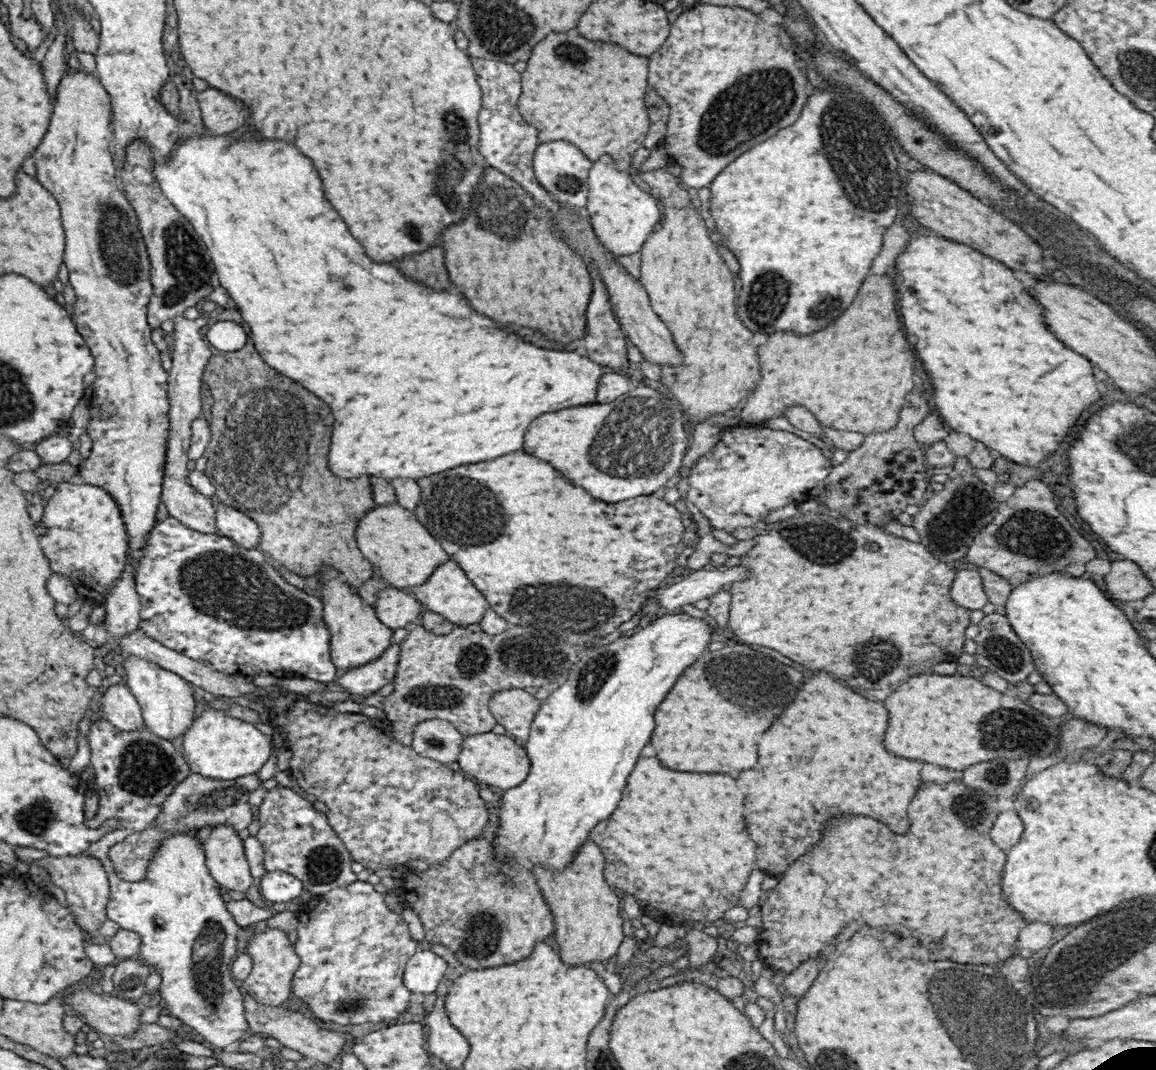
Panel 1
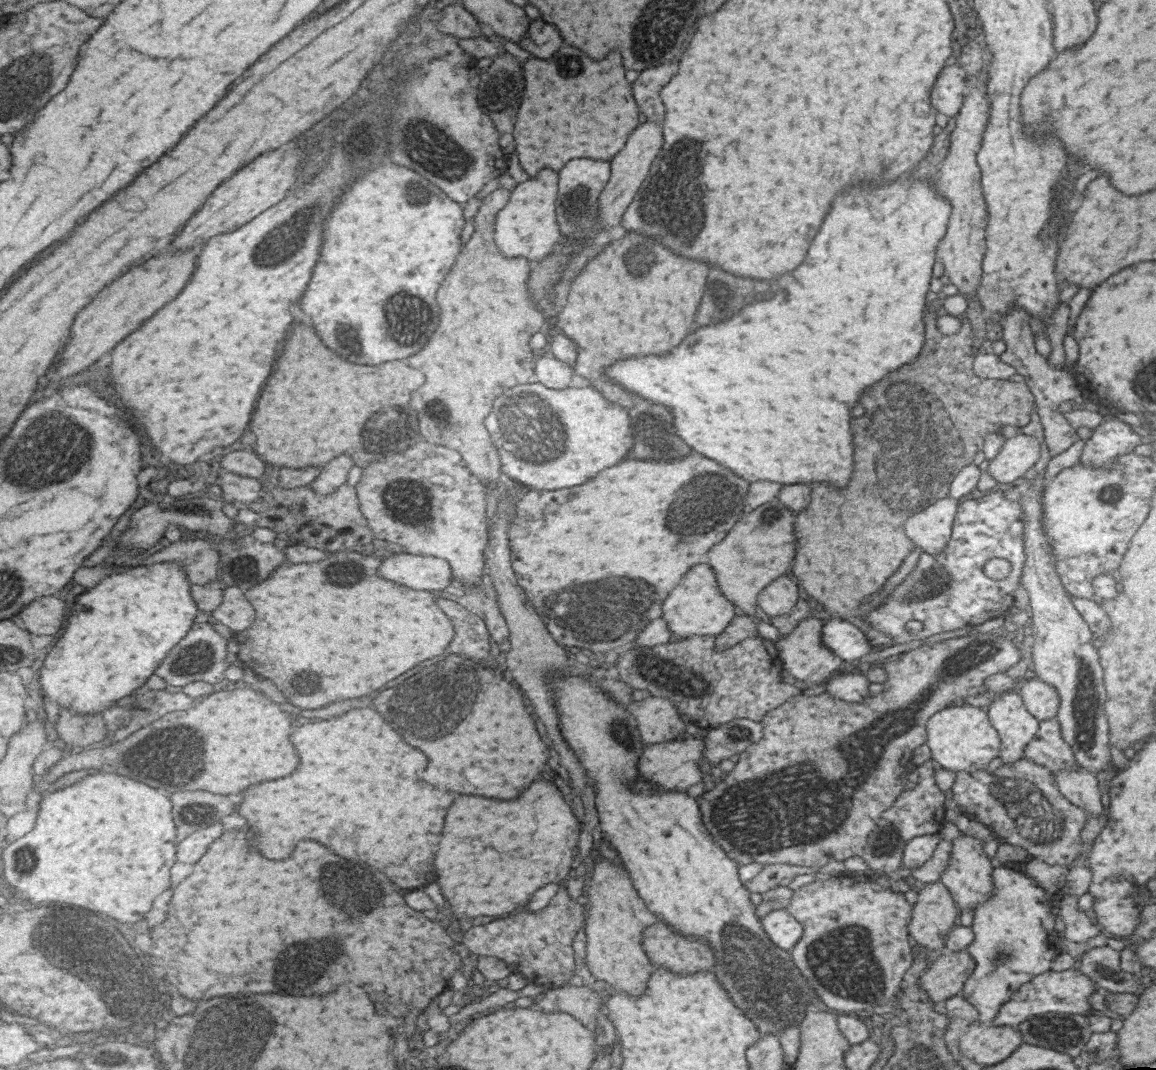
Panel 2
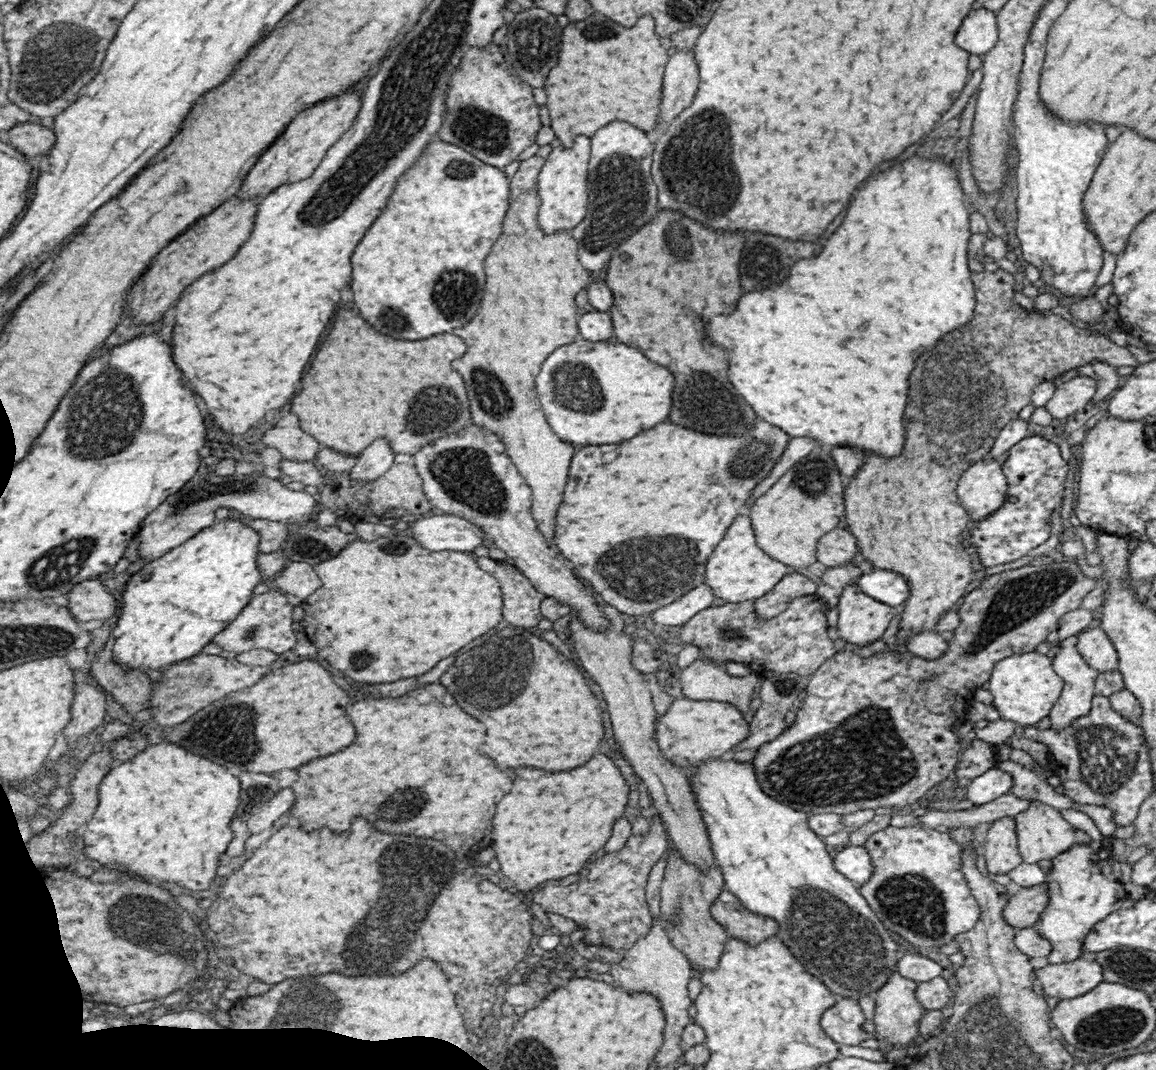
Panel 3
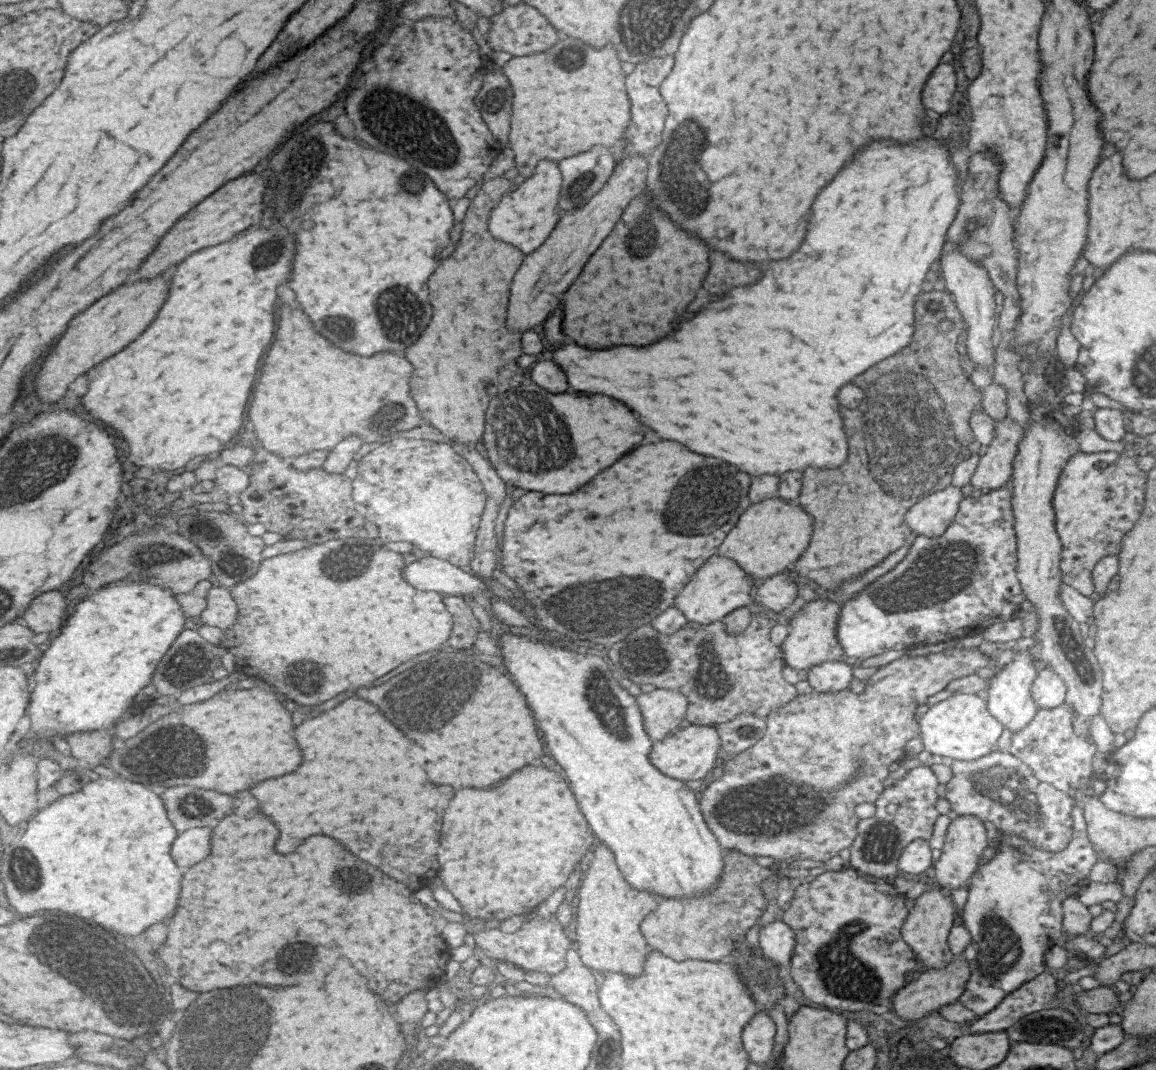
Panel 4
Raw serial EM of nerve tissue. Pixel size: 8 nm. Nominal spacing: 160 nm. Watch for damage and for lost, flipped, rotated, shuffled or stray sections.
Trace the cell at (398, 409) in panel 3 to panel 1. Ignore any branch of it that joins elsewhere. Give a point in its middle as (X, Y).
(851, 376)

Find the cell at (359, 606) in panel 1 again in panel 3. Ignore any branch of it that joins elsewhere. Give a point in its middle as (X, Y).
(860, 620)

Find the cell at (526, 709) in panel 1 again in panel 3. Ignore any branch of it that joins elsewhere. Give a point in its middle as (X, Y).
(704, 680)

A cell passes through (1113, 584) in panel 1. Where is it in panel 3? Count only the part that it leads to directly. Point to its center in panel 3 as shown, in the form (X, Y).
(88, 601)

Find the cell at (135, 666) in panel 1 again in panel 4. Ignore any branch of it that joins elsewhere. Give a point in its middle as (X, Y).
(1008, 701)

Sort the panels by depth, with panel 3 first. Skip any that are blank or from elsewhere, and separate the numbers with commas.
3, 2, 4, 1

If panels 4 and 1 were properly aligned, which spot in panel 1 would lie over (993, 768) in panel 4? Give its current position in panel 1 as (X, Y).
(194, 798)

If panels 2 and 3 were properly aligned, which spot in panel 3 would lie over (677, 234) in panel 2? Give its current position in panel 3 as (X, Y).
(711, 187)

